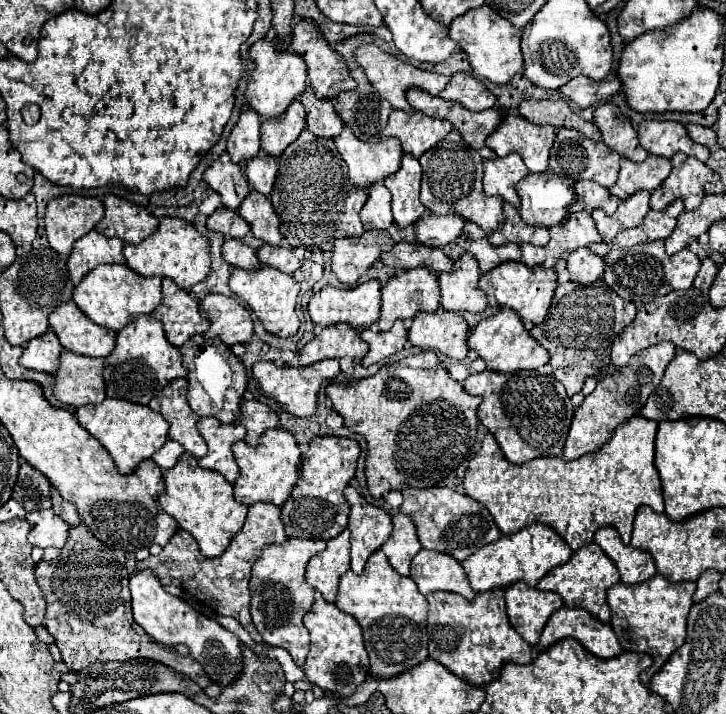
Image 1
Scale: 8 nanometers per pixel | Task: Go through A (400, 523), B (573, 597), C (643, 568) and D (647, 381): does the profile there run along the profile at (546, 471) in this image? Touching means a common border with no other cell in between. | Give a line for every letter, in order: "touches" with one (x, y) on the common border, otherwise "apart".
A: apart
B: touches (583, 545)
C: touches (617, 533)
D: touches (603, 444)

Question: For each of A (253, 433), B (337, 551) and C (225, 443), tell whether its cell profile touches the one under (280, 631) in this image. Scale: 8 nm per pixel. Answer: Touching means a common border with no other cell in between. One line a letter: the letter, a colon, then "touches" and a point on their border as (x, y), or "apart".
A: apart
B: touches (307, 566)
C: apart

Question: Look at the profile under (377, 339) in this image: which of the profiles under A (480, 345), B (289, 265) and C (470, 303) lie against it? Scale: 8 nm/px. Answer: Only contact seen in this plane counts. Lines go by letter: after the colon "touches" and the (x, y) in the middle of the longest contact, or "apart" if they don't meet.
A: apart
B: apart
C: apart

